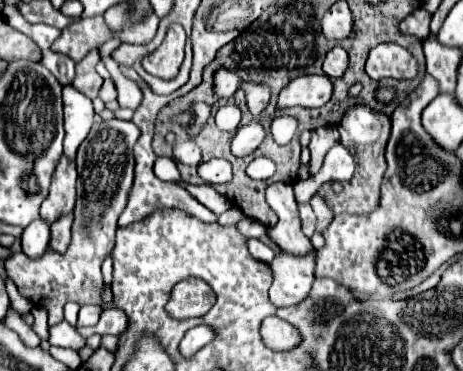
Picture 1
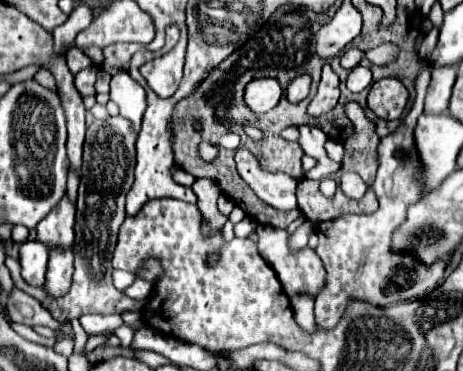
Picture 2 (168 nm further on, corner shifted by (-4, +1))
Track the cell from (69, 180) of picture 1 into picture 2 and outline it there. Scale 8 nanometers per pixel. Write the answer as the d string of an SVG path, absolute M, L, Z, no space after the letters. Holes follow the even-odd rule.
M64 197L36 227L36 239L40 243L46 243L48 249L70 249L74 243L74 205L68 201L68 197Z

